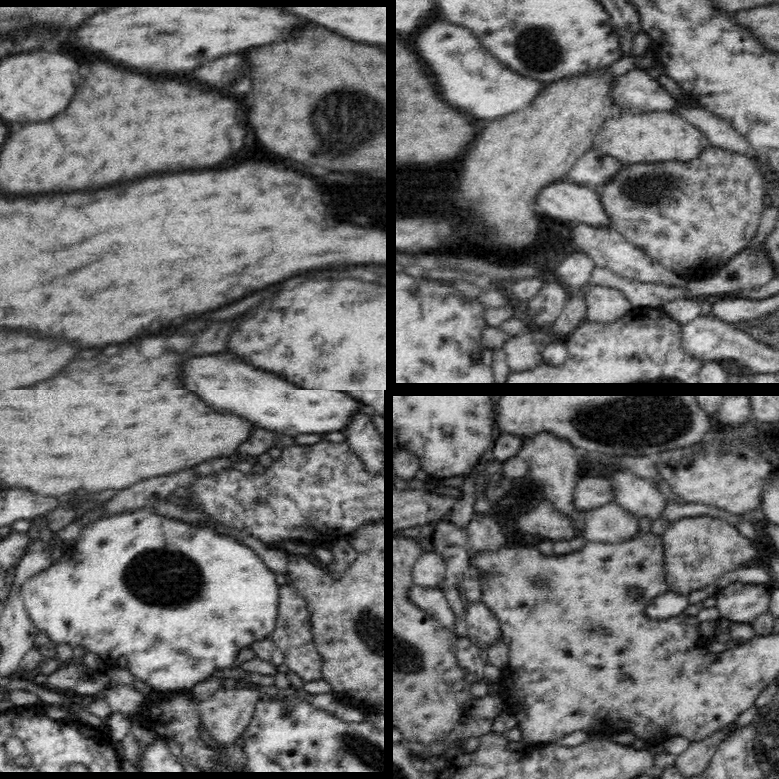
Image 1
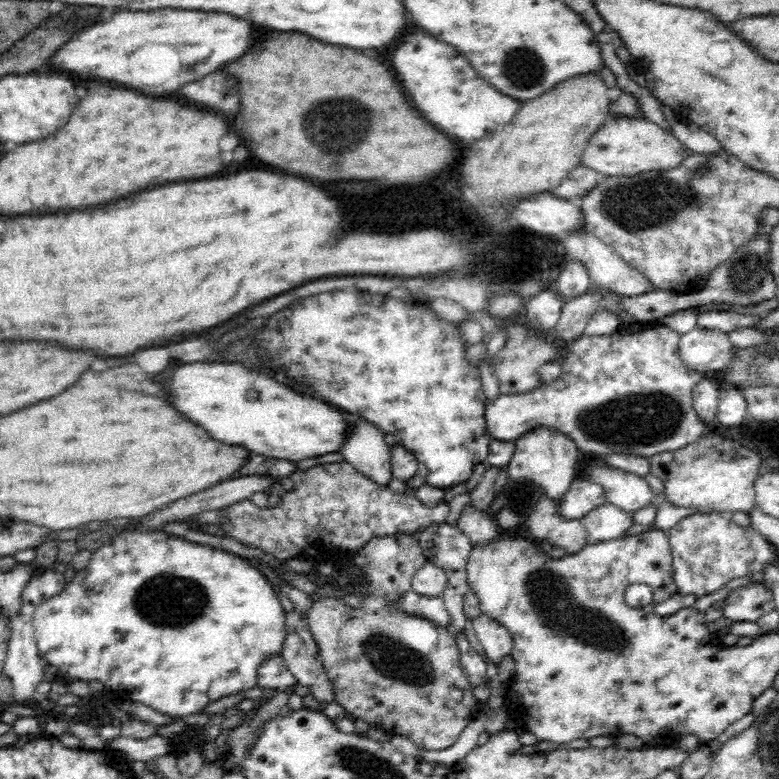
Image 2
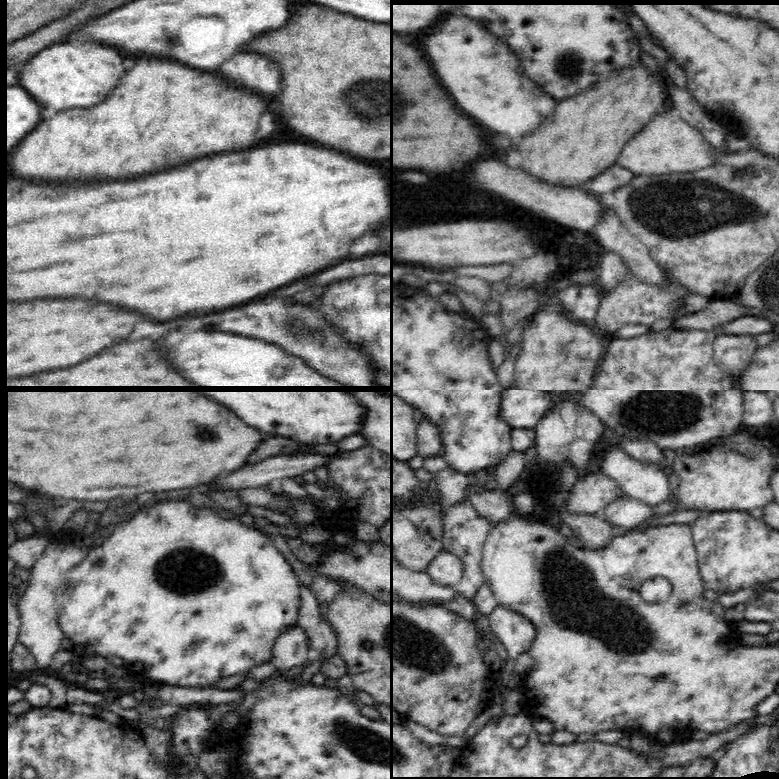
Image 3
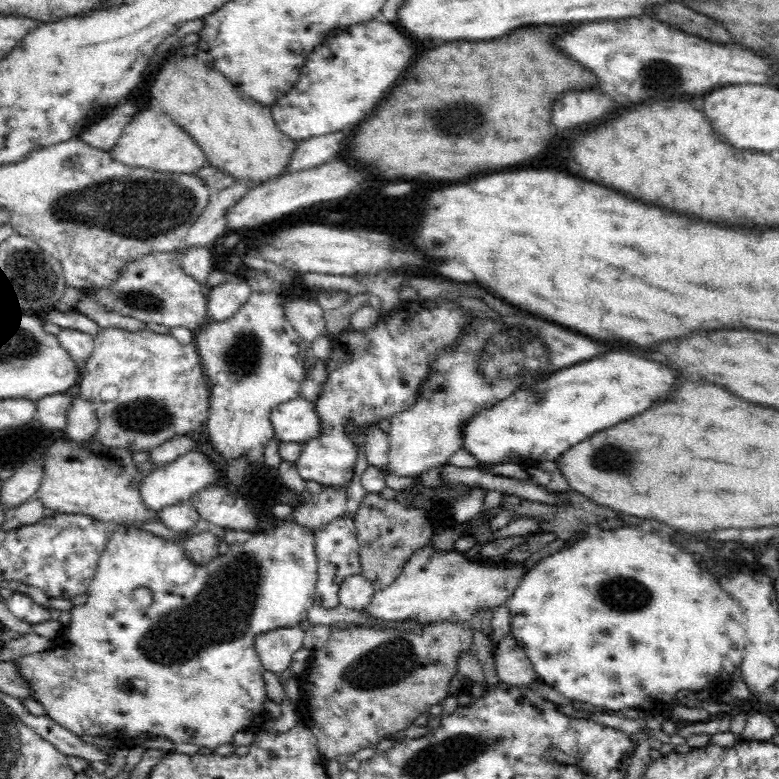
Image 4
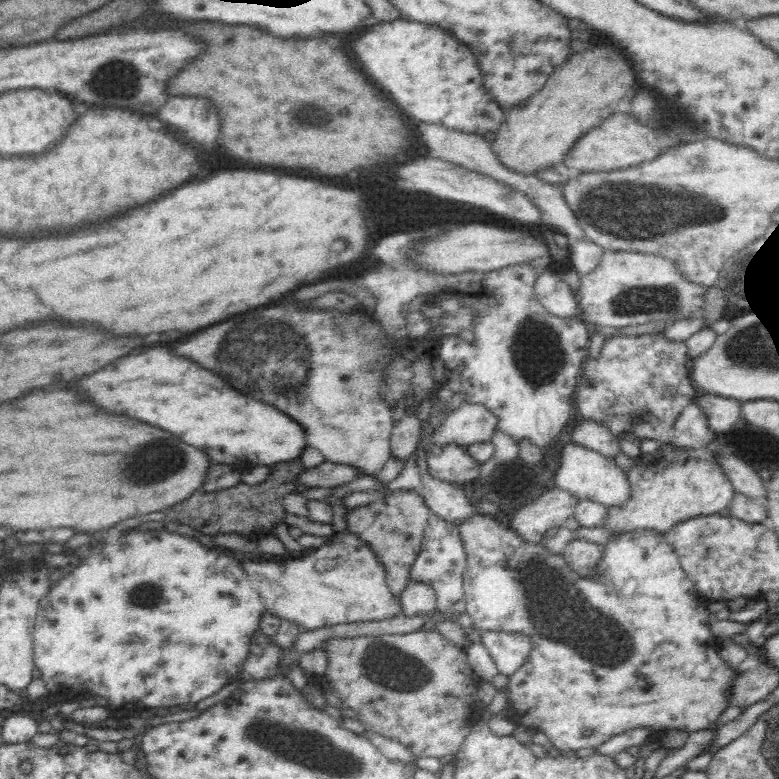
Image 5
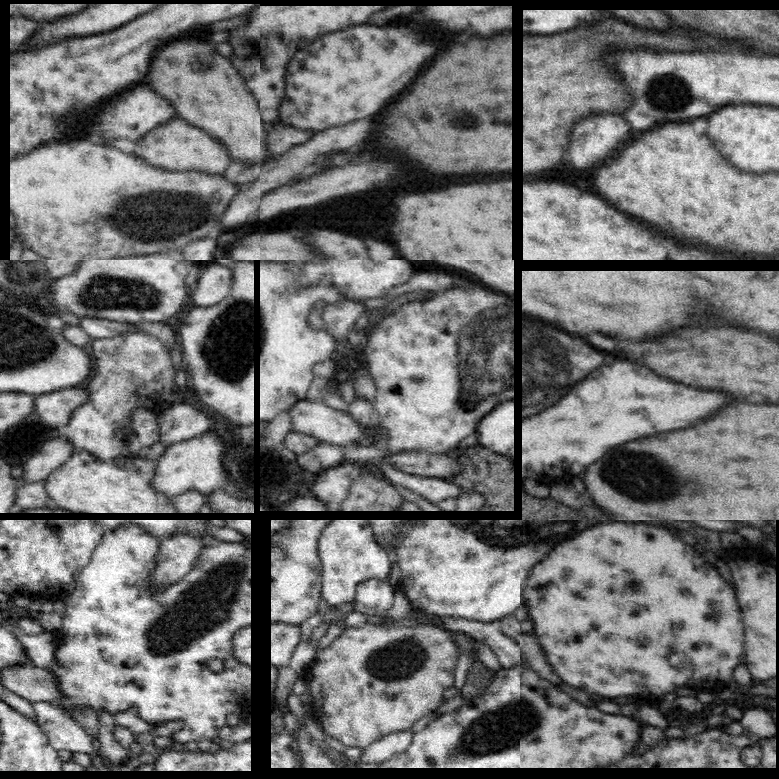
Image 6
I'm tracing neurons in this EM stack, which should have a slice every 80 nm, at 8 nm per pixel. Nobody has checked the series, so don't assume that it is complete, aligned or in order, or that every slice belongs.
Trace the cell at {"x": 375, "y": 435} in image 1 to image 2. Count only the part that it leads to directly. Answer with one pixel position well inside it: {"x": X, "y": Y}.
{"x": 364, "y": 448}

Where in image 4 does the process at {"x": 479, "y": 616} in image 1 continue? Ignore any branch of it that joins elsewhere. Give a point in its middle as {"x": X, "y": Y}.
{"x": 273, "y": 648}

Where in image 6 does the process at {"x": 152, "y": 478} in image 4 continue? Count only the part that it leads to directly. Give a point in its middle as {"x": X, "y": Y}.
{"x": 196, "y": 463}

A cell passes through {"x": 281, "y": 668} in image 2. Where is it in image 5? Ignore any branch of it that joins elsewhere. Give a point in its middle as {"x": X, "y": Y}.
{"x": 261, "y": 665}

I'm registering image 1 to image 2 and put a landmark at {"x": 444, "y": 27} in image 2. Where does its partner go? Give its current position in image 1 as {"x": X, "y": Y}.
{"x": 458, "y": 8}

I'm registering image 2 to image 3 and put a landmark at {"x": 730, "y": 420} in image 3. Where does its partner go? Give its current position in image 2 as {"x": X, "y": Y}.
{"x": 703, "y": 423}

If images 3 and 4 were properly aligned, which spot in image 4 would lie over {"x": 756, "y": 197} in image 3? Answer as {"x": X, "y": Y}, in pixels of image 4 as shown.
{"x": 61, "y": 191}

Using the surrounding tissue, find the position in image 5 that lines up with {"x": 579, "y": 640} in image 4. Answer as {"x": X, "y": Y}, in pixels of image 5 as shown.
{"x": 199, "y": 640}

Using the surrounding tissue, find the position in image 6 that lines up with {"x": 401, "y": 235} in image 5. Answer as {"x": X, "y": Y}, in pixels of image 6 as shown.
{"x": 369, "y": 241}

